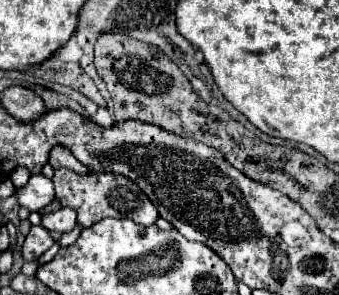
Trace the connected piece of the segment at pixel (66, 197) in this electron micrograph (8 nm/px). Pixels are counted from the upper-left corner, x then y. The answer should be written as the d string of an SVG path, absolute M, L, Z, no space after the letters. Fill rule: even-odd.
M55 169L53 175L53 185L55 185L55 197L61 201L63 207L73 207L77 211L77 221L83 227L95 225L103 217L115 217L115 219L133 219L139 225L153 225L159 217L157 209L149 201L149 197L143 195L143 191L133 183L131 179L125 179L121 175L113 173L87 173L87 175L77 175L75 171L69 169Z

